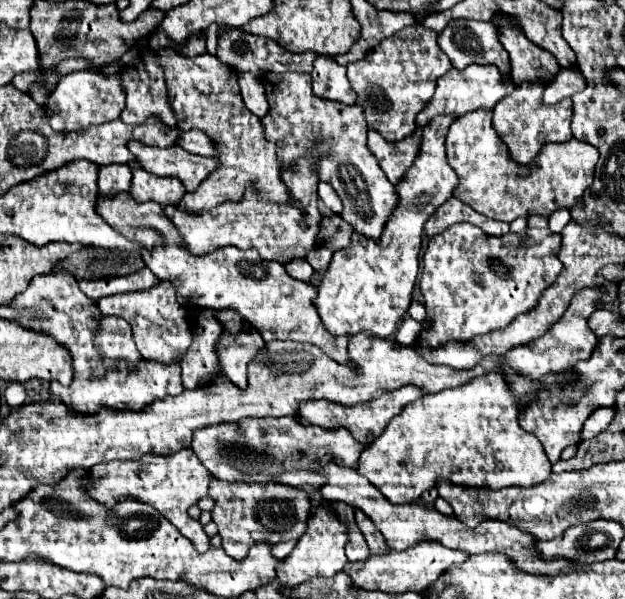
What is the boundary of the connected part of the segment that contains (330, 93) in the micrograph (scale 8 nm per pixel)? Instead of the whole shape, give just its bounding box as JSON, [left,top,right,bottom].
[310,56,356,104]

